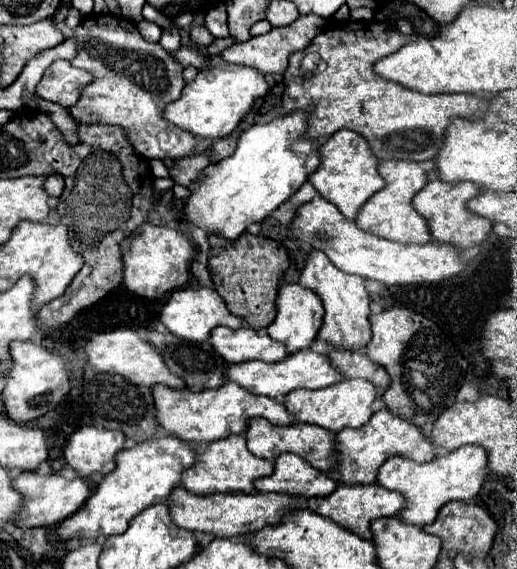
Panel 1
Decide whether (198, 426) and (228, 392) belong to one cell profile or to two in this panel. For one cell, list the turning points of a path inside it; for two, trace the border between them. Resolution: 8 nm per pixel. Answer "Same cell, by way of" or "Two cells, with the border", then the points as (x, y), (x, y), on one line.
Same cell, by way of (212, 409)

